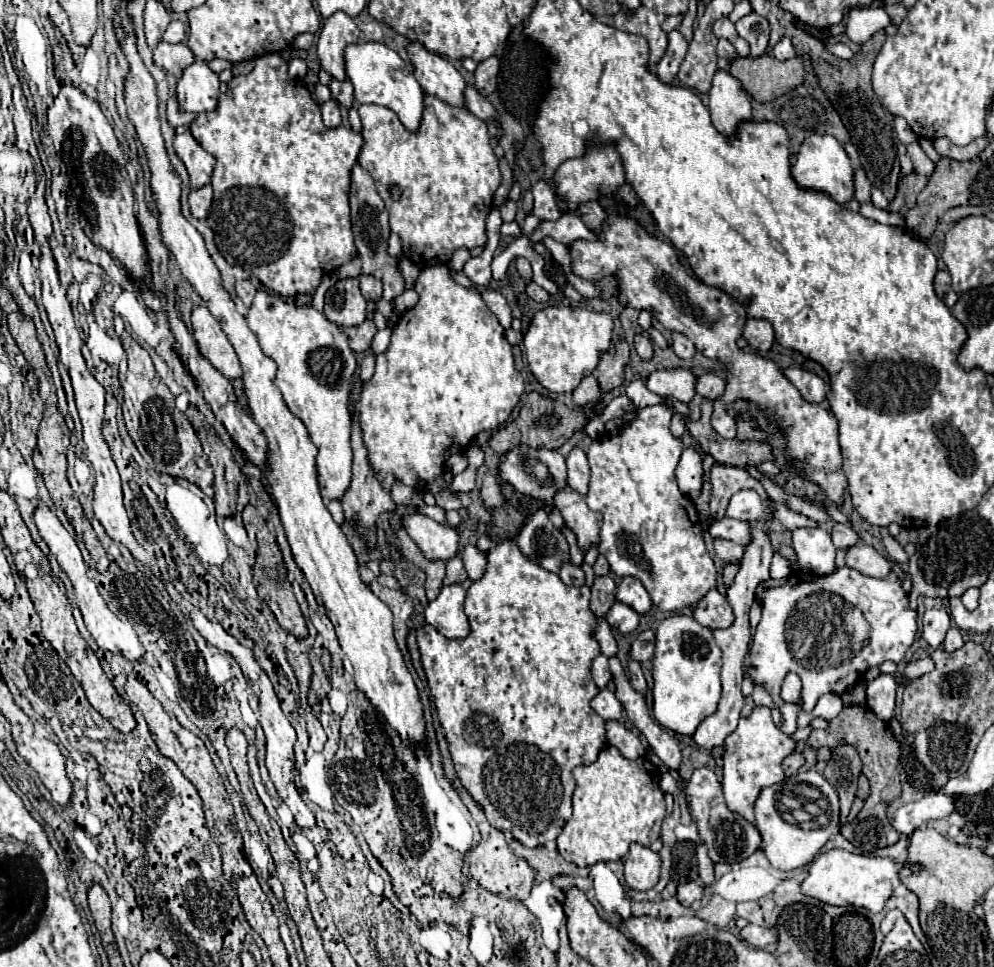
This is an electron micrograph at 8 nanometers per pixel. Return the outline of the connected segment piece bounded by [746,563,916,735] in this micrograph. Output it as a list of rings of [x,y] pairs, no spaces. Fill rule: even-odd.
[[[892,563],[892,571],[882,579],[862,575],[850,567],[842,567],[830,577],[798,571],[788,577],[788,585],[764,593],[762,619],[750,647],[752,665],[746,673],[772,695],[782,715],[780,729],[784,733],[794,733],[798,729],[796,711],[810,713],[824,693],[842,695],[864,677],[868,667],[882,665],[884,661],[900,663],[916,637],[916,613],[908,609],[908,593],[902,589],[908,577],[908,571],[898,563]],[[842,597],[846,597],[846,601]],[[860,609],[866,613],[866,619]],[[788,671],[798,673],[802,679],[802,707],[786,705],[778,695]]]

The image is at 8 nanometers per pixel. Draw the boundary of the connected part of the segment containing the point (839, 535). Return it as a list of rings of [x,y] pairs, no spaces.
[[[834,523],[830,535],[832,535],[834,547],[844,549],[844,551],[858,541],[858,533],[850,525],[844,525],[844,523]]]

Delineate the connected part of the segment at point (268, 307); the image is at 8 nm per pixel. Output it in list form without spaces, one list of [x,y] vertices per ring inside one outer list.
[[[266,291],[256,293],[246,319],[264,355],[278,365],[276,385],[288,409],[306,425],[310,439],[318,447],[316,469],[322,497],[340,499],[352,477],[348,393],[356,371],[356,359],[348,347],[348,337],[314,307],[296,307],[286,303],[280,295]]]

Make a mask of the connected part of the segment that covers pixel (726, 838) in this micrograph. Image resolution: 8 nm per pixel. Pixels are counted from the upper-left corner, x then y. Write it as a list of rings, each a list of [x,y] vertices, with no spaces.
[[[696,769],[692,779],[686,783],[686,797],[692,805],[692,813],[698,821],[700,841],[708,847],[708,855],[714,863],[736,863],[750,857],[762,843],[762,837],[754,825],[750,825],[742,815],[730,811],[722,797],[722,785],[718,783],[714,771],[710,769]]]

